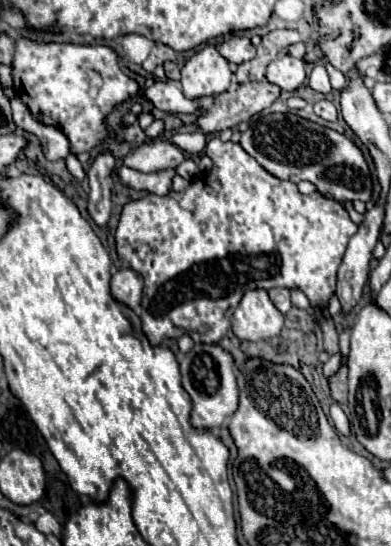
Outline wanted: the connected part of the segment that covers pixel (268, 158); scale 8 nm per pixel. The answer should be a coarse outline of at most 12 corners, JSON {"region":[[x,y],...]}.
{"region":[[267,114],[243,150],[281,180],[371,200],[363,152],[297,114]]}

